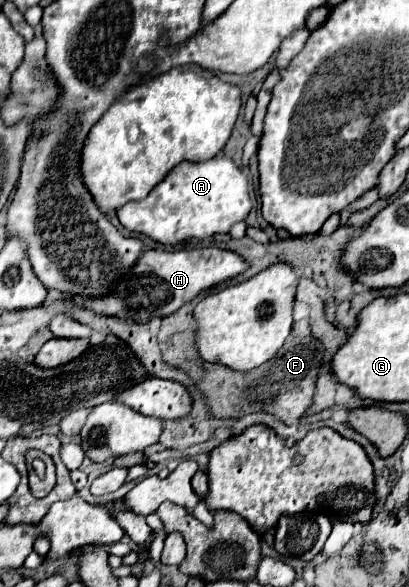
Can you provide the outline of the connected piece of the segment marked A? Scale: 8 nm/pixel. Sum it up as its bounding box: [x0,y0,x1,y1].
[116,157,252,245]

